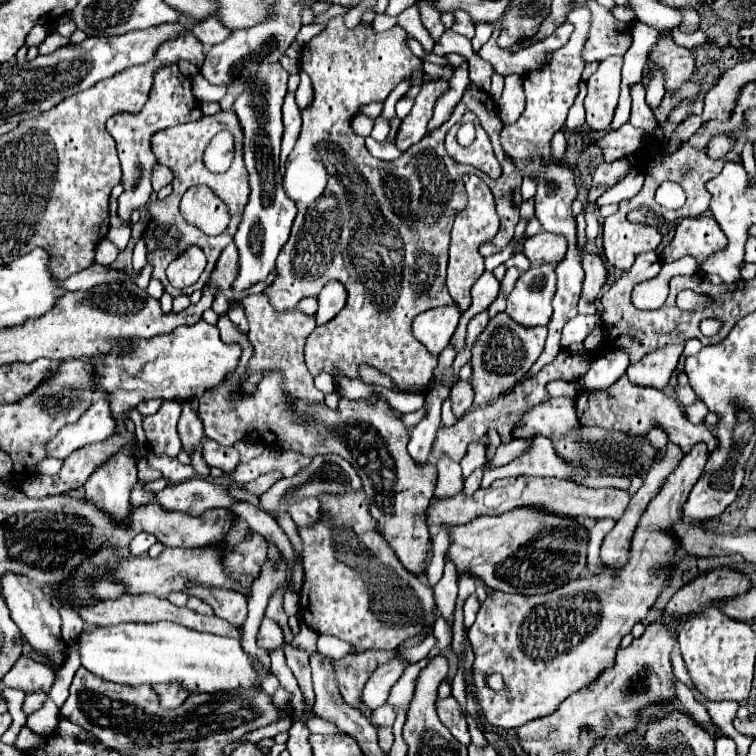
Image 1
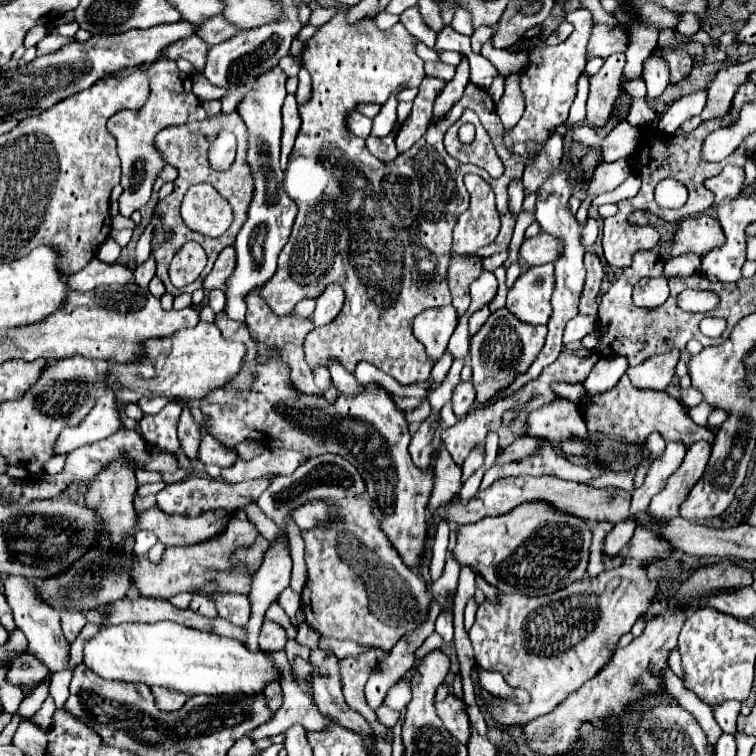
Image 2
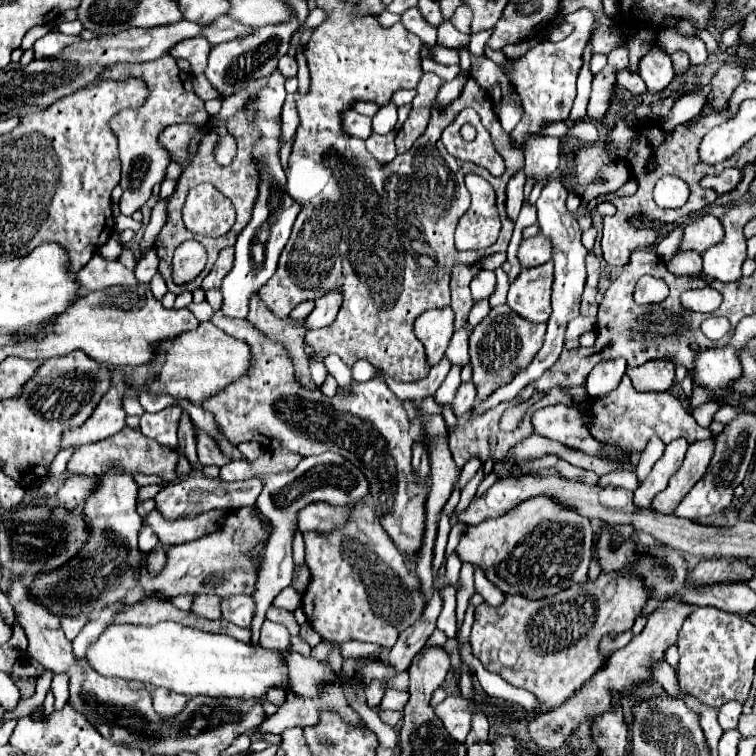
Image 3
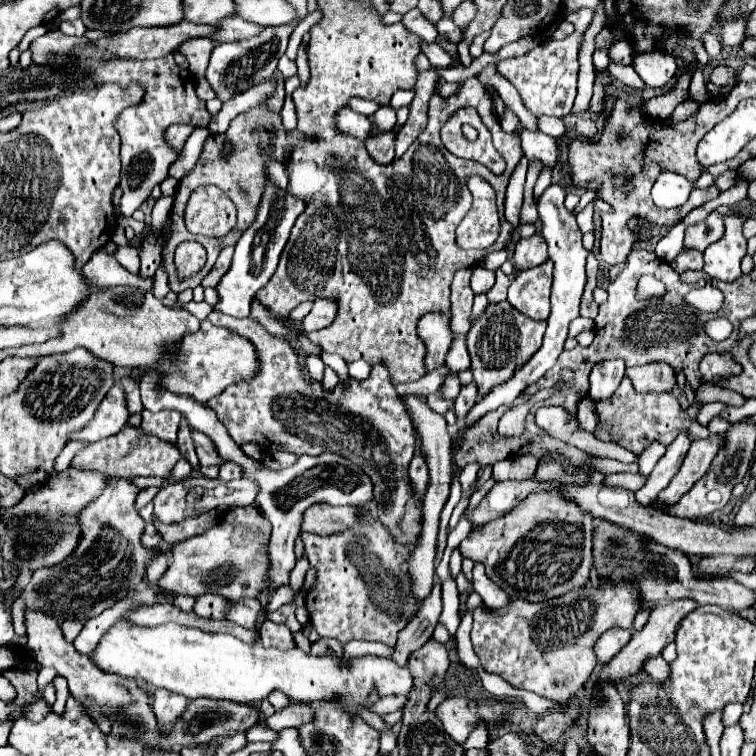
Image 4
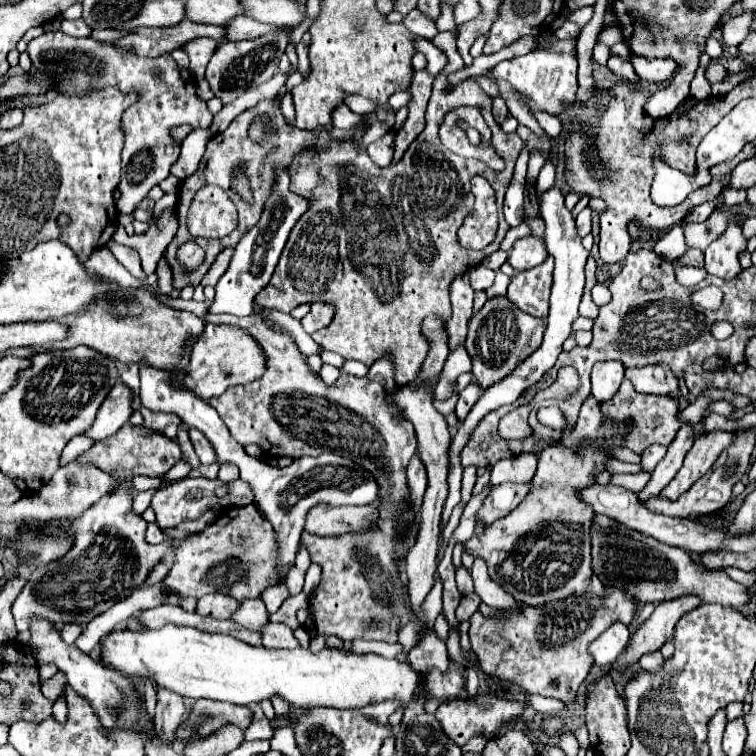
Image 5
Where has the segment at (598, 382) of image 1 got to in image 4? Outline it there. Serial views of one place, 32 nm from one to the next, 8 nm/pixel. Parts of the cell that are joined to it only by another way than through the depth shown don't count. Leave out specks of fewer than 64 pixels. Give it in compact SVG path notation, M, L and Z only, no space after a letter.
M608 360L600 362L590 372L590 396L594 400L608 400L624 378L624 362Z

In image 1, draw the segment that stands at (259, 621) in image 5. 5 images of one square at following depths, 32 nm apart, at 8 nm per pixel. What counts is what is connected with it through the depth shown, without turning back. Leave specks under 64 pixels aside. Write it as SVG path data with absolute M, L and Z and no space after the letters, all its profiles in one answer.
M190 584L186 592L206 600L214 608L216 616L228 620L230 624L242 626L248 618L248 600L238 592L224 590L224 588L208 588L200 584Z

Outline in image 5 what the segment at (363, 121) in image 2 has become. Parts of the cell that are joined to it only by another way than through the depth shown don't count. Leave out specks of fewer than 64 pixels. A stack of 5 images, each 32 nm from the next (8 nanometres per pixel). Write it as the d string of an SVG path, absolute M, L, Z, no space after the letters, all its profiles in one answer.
M340 104L332 112L332 124L336 128L342 128L342 130L346 130L346 128L358 128L362 124L362 116L354 114L346 104Z

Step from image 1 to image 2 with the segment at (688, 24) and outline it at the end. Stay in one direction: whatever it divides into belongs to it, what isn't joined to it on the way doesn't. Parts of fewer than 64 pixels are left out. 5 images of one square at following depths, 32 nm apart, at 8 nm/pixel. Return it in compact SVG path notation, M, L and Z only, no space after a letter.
M684 13L676 26L676 30L683 35L692 36L700 30L700 20L693 14Z

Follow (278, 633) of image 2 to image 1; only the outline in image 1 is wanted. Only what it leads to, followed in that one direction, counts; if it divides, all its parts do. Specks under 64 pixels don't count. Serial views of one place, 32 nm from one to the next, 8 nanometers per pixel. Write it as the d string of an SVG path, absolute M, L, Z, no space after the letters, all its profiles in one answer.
M268 618L262 620L260 632L258 632L258 646L266 650L278 650L284 646L284 632L274 620L268 620Z

